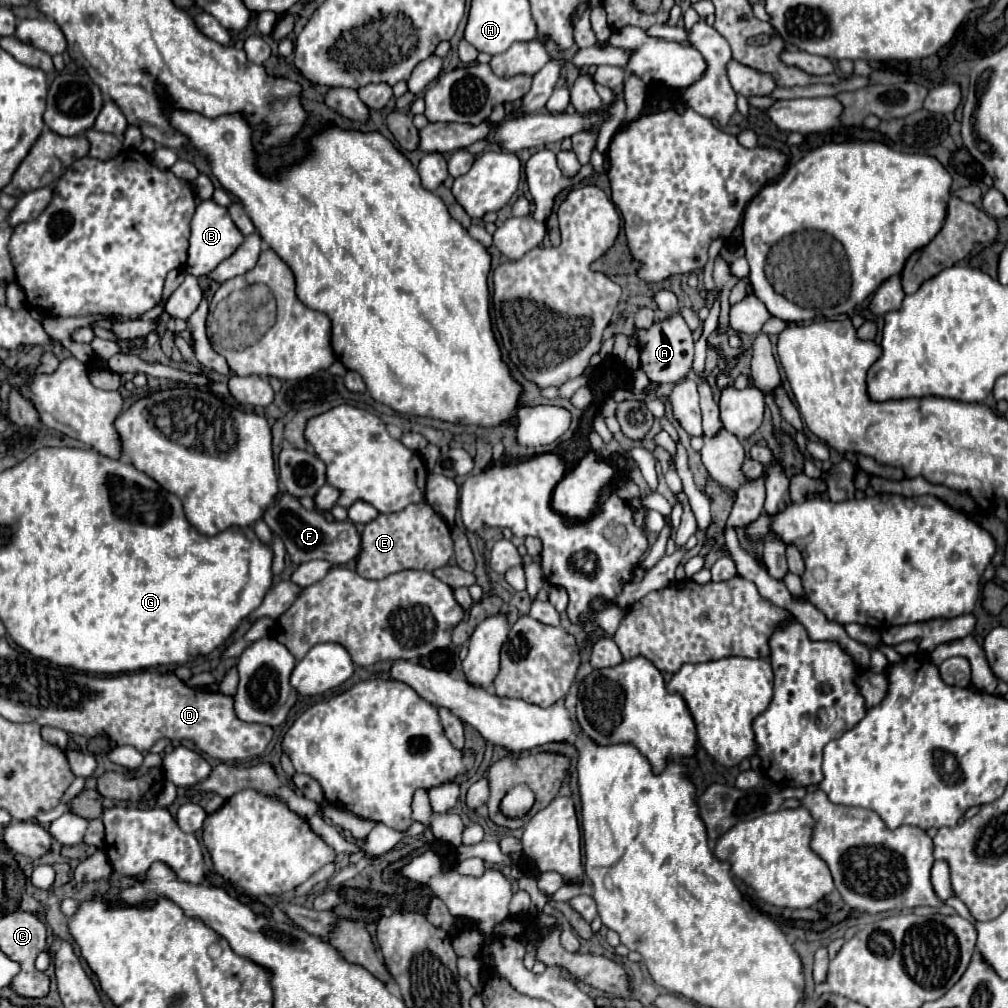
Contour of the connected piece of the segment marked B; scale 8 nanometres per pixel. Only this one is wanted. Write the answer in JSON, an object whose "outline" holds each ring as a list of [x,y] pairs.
{"outline":[[[203,201],[191,221],[191,241],[189,241],[189,259],[187,259],[187,271],[195,277],[209,275],[221,261],[225,261],[233,251],[243,243],[241,231],[235,227],[235,223],[229,217],[229,211],[215,201]]]}

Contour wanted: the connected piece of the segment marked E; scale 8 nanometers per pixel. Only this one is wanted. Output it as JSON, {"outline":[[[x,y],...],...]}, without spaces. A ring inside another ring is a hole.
{"outline":[[[425,501],[409,505],[407,509],[399,511],[399,513],[379,513],[373,521],[369,521],[361,533],[363,539],[363,551],[355,563],[355,571],[365,577],[365,579],[383,579],[391,573],[397,571],[405,571],[405,569],[415,569],[415,571],[429,571],[433,573],[437,567],[445,567],[449,563],[449,559],[453,557],[453,539],[451,539],[451,531],[449,525],[445,523],[445,519]]]}

